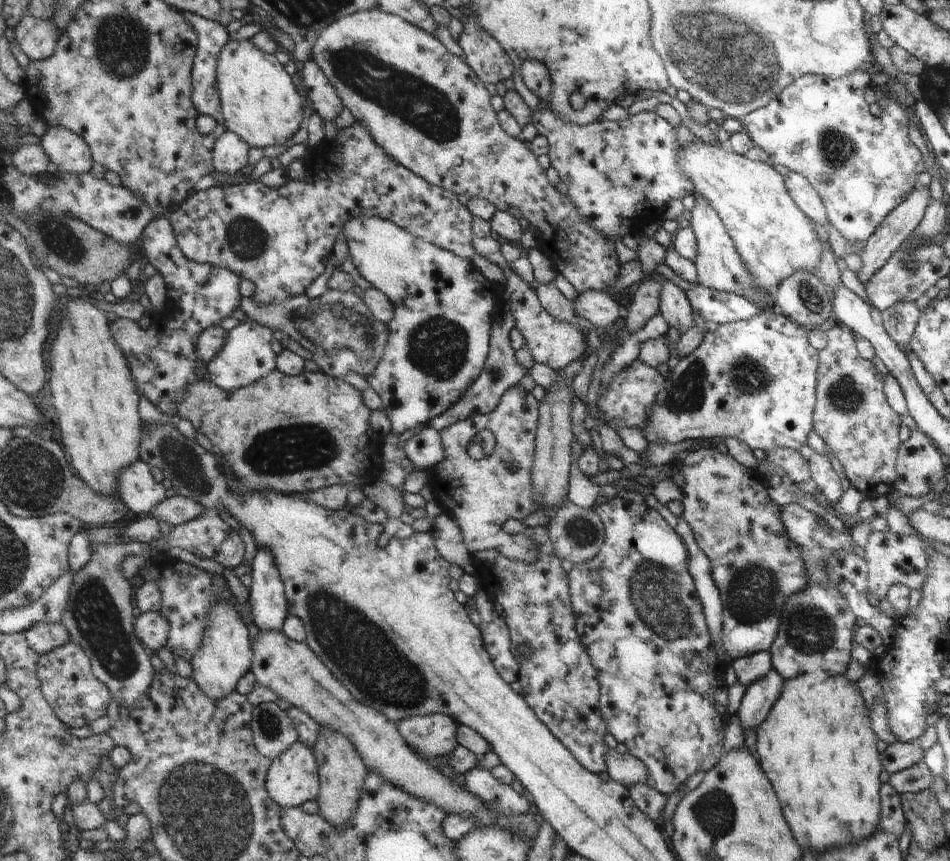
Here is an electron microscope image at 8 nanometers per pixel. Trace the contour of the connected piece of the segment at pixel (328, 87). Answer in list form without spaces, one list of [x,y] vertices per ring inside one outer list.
[[[309,60],[303,65],[298,80],[305,94],[311,99],[315,112],[323,120],[334,121],[343,112],[343,108],[346,107],[344,102],[315,60]]]

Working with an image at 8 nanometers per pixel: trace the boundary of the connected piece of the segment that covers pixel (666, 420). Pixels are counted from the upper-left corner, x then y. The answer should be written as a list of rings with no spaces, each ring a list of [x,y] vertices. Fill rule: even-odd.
[[[775,309],[763,310],[747,320],[720,324],[713,332],[706,331],[699,346],[689,356],[681,358],[676,364],[676,367],[669,372],[667,386],[665,386],[665,390],[661,391],[657,397],[655,409],[652,410],[652,415],[648,418],[648,423],[645,423],[644,427],[640,428],[647,442],[653,442],[653,444],[670,444],[670,446],[673,446],[686,440],[697,440],[697,438],[709,440],[709,438],[717,438],[719,436],[719,438],[723,439],[736,438],[739,442],[747,444],[751,451],[754,448],[759,448],[765,454],[771,449],[783,447],[798,451],[801,446],[806,444],[807,433],[812,430],[812,412],[815,402],[814,388],[817,382],[818,350],[815,350],[809,344],[806,331],[805,327],[795,324],[792,320],[789,320],[788,316],[781,314]]]

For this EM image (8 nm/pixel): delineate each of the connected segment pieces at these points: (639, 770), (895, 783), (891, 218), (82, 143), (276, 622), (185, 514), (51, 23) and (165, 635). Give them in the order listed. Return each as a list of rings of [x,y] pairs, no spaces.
[[[609,748],[605,762],[607,762],[608,775],[611,780],[619,782],[629,789],[635,784],[646,782],[649,778],[647,766],[630,753],[619,754],[617,750]]]
[[[921,761],[905,770],[892,773],[889,776],[888,784],[900,796],[904,793],[917,793],[924,789],[930,789],[934,777]]]
[[[915,185],[915,188],[897,206],[885,215],[881,224],[867,237],[864,242],[864,249],[859,256],[862,262],[861,270],[856,273],[858,280],[864,282],[876,270],[879,270],[885,261],[893,254],[893,251],[903,248],[907,244],[907,238],[912,234],[924,213],[924,208],[932,201],[929,196],[928,187]]]
[[[49,126],[41,136],[40,144],[51,162],[63,172],[74,175],[89,173],[95,164],[88,142],[68,128]]]
[[[260,547],[257,548],[250,573],[253,583],[249,590],[249,602],[252,606],[254,624],[261,631],[283,632],[285,621],[290,613],[284,580],[281,578],[273,555]]]
[[[175,494],[152,508],[148,516],[155,517],[160,521],[169,523],[172,527],[176,527],[201,516],[206,510],[202,504]]]
[[[25,15],[14,30],[15,39],[30,60],[40,61],[55,54],[61,32],[53,19]]]
[[[160,612],[140,614],[135,621],[138,637],[151,653],[167,646],[171,625],[167,617]]]

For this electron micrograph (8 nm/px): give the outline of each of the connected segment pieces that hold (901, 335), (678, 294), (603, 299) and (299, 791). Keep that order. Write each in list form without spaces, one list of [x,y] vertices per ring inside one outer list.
[[[913,301],[896,302],[880,311],[880,319],[885,332],[899,348],[907,350],[920,311]]]
[[[666,280],[660,299],[660,314],[665,317],[670,326],[680,329],[682,333],[686,333],[689,328],[694,326],[693,319],[691,319],[693,318],[691,315],[692,308],[686,291],[681,290],[673,282],[667,282]]]
[[[589,289],[587,292],[577,292],[573,302],[578,317],[589,320],[595,327],[607,328],[621,316],[619,304],[611,298],[611,294],[603,291]]]
[[[301,740],[297,741],[292,748],[289,748],[282,756],[273,759],[273,765],[268,770],[266,781],[268,793],[282,808],[301,807],[305,802],[320,798],[320,769],[313,749]]]

